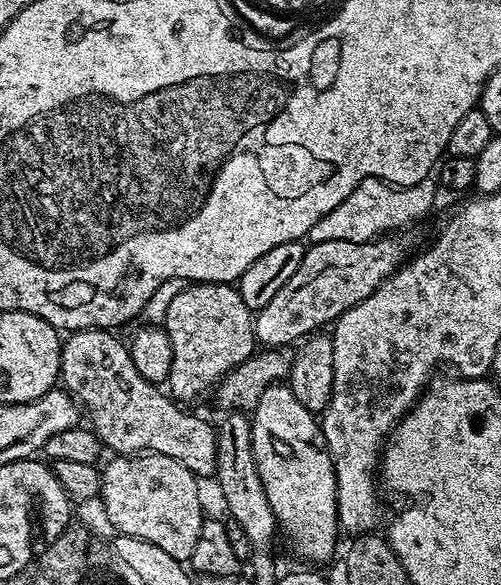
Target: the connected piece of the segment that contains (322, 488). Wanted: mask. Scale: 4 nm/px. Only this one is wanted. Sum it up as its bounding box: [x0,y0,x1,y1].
[250,382,341,565]

